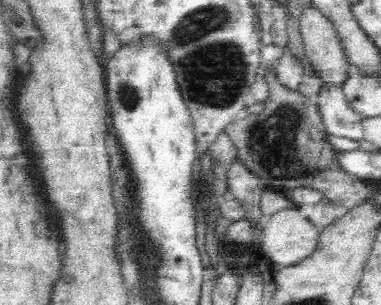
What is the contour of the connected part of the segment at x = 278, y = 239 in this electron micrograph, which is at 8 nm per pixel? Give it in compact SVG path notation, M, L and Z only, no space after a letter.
M286 206L273 212L264 223L263 254L275 267L298 262L314 250L318 233L297 206Z

